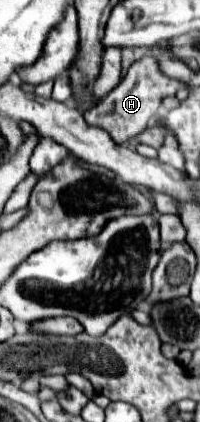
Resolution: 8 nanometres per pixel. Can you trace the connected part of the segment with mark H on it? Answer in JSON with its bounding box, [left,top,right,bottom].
[84,57,184,143]

